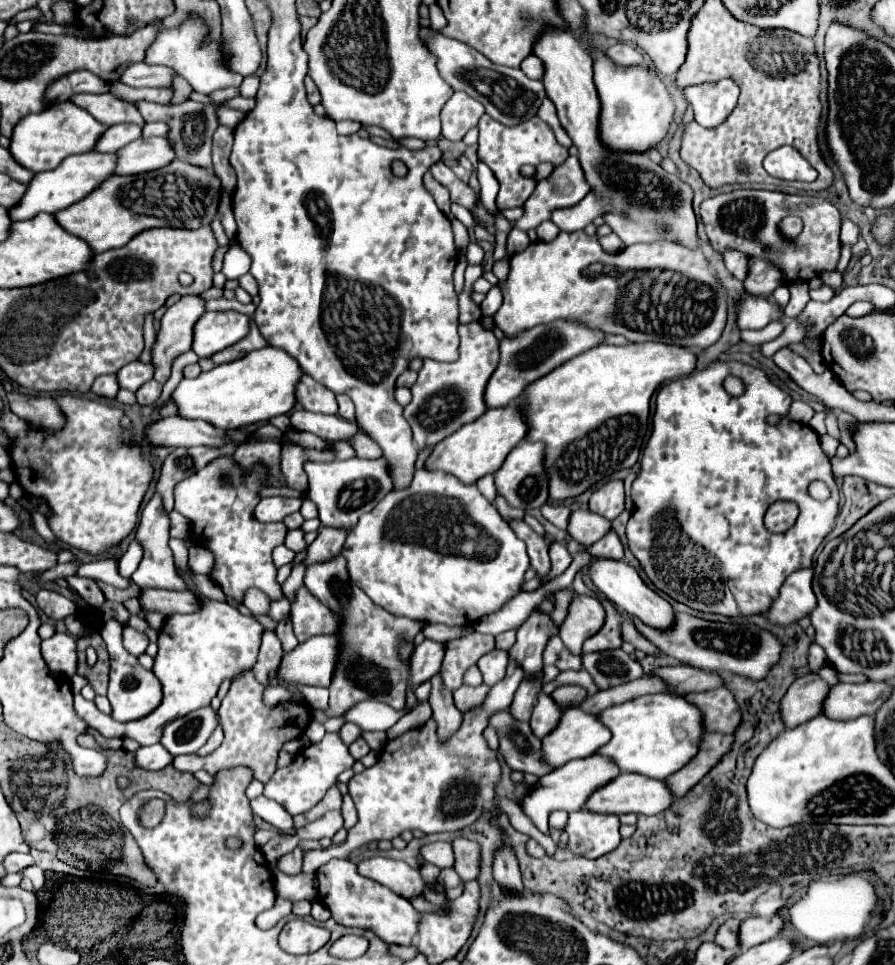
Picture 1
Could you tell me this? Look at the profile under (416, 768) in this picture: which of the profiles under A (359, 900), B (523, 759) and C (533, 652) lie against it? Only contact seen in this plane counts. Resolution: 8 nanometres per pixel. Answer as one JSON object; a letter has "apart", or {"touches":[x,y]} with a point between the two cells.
{"A":{"touches":[332,859]},"B":{"touches":[495,711]},"C":{"touches":[519,665]}}

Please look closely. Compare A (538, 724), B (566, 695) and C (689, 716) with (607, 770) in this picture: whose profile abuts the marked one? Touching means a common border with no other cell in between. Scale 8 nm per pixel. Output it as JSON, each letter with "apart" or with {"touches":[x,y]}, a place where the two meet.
{"A":"apart","B":"apart","C":{"touches":[609,759]}}

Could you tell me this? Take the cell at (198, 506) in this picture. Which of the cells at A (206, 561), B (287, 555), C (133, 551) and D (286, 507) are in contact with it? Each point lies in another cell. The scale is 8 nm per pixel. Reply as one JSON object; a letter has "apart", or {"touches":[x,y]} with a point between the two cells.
{"A":{"touches":[209,551]},"B":{"touches":[272,555]},"C":"apart","D":{"touches":[258,519]}}

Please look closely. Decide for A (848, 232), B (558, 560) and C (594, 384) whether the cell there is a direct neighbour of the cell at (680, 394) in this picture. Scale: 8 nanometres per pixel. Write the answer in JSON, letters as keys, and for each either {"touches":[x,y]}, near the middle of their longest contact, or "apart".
{"A":"apart","B":"apart","C":{"touches":[675,378]}}

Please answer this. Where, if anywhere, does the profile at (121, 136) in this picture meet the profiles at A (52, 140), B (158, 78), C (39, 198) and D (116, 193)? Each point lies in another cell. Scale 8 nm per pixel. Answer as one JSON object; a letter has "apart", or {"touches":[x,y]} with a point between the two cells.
{"A":{"touches":[97,138]},"B":"apart","C":{"touches":[103,152]},"D":"apart"}

